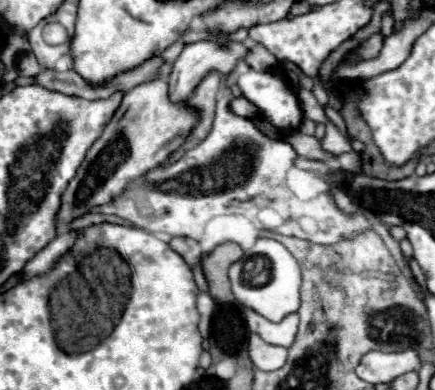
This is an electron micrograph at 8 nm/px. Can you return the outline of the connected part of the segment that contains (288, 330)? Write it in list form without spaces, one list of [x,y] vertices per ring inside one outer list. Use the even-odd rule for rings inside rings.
[[[244,309],[244,321],[252,333],[258,333],[266,343],[290,347],[298,331],[298,315],[290,313],[280,323],[272,323],[252,309]]]

